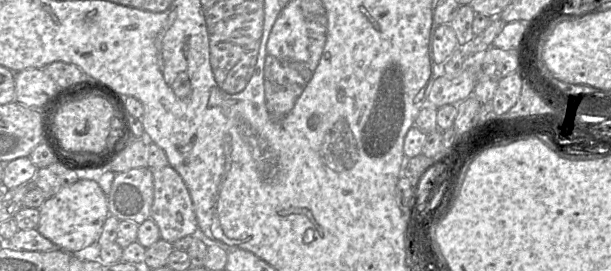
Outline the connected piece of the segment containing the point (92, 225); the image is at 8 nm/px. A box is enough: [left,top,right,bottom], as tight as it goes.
[36,179,109,253]

